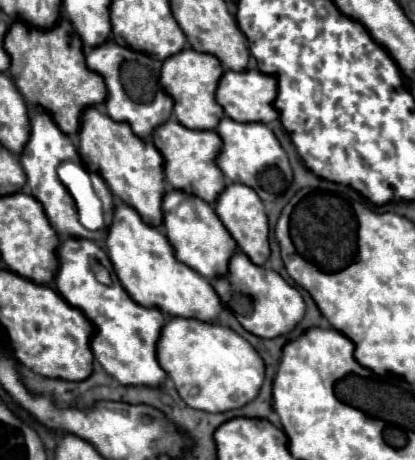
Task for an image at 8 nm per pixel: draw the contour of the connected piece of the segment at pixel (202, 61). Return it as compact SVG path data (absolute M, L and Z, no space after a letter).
M186 48L164 60L160 70L160 82L164 90L174 98L174 116L176 120L192 130L214 130L220 118L224 116L222 106L216 102L214 92L224 68L212 54L202 54L192 48Z

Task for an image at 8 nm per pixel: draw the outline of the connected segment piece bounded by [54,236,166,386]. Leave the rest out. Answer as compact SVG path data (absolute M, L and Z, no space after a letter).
M62 236L62 244L58 246L58 272L54 276L54 284L56 284L56 290L76 308L82 310L82 314L88 318L88 322L92 324L94 332L92 332L92 340L90 340L90 348L92 348L92 354L94 358L100 362L100 366L112 376L116 378L120 384L124 386L158 386L162 384L162 380L166 378L166 372L160 368L158 360L156 360L156 340L160 336L160 330L164 326L164 314L158 310L158 308L144 308L144 306L138 306L138 302L134 302L126 290L114 282L112 286L104 286L102 282L96 280L96 274L92 270L92 260L98 260L100 264L106 264L108 258L106 258L106 252L92 240L86 240L86 238L74 238L74 236Z

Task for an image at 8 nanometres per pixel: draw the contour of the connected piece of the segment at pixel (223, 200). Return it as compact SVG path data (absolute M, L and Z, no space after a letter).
M228 184L220 196L216 198L214 204L214 212L218 214L218 218L222 220L222 224L228 228L230 236L236 240L238 248L254 262L254 264L264 264L268 254L270 254L270 244L268 244L268 218L262 206L262 200L258 198L258 194L254 194L254 190L250 190L250 186L242 186L242 184Z

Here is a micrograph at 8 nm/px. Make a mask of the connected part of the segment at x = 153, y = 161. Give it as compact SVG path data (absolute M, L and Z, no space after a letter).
M90 106L82 112L78 142L82 164L90 170L96 170L110 186L112 194L118 196L128 206L132 206L146 224L160 228L162 224L160 204L164 196L164 174L162 174L164 162L156 146L150 140L138 138L126 122L114 122L108 114L98 110L96 106Z

